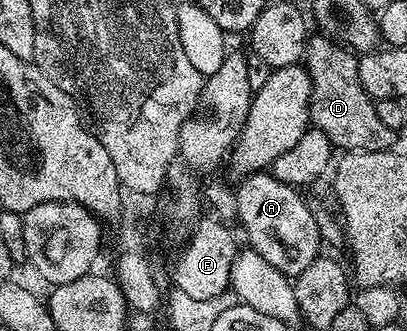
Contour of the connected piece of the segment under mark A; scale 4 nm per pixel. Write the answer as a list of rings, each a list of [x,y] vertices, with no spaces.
[[[268,171],[249,173],[239,184],[234,189],[235,216],[240,217],[240,225],[248,236],[247,244],[255,253],[262,255],[270,267],[278,267],[278,271],[282,271],[288,278],[302,275],[302,271],[306,271],[306,267],[310,267],[310,263],[321,256],[322,226],[310,215],[307,200],[300,198],[301,190],[282,183]]]

